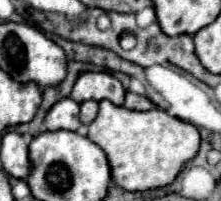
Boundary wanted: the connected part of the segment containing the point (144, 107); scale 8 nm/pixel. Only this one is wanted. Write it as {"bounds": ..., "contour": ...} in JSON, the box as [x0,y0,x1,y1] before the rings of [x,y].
{"bounds":[123,93,155,111],"contour":[[[127,93],[127,95],[125,95],[125,103],[123,103],[123,107],[133,109],[133,111],[149,111],[149,109],[153,109],[155,105],[153,105],[147,97],[143,97],[143,95]]]}

